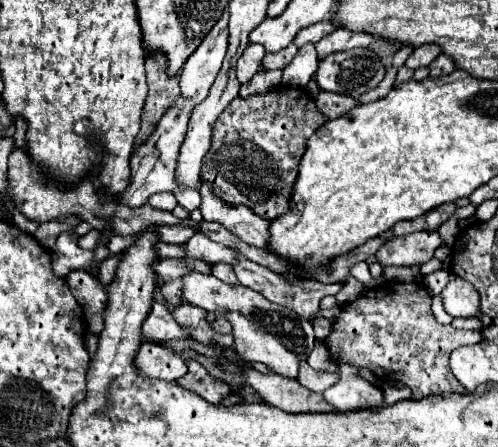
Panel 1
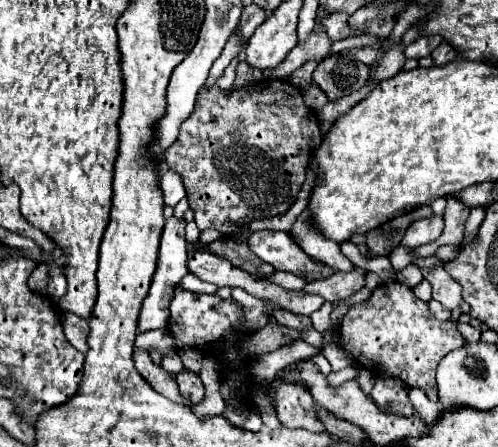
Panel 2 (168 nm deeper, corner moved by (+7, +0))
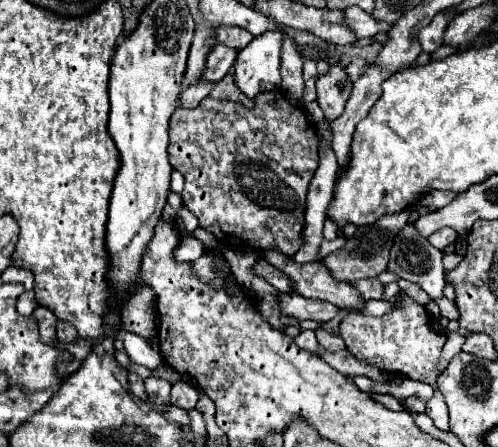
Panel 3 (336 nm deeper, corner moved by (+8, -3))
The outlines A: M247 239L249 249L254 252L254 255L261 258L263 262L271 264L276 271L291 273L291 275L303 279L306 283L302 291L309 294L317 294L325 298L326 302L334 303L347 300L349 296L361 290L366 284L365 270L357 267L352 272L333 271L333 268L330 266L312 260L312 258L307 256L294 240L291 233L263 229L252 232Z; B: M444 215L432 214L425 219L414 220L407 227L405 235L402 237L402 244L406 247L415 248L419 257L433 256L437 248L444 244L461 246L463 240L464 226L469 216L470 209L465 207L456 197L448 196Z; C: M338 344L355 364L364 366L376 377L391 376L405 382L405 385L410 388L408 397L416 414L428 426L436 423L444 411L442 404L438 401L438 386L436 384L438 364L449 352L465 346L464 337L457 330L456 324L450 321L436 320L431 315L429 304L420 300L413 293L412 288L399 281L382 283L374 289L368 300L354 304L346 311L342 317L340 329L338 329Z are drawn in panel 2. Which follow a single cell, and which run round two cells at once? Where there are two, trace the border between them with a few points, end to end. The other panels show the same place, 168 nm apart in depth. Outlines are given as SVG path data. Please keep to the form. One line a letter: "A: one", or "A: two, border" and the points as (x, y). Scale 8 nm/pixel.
A: two, border (336, 273), (326, 278), (309, 280), (306, 283)
B: two, border (444, 215), (441, 233), (432, 242), (422, 244), (416, 249)
C: two, border (410, 388), (413, 386), (418, 387), (432, 401), (438, 401)

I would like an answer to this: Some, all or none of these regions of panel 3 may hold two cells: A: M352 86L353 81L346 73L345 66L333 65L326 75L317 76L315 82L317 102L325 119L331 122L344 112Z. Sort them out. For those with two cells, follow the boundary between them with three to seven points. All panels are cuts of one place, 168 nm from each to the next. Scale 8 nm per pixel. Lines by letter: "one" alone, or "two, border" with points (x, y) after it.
A: one

